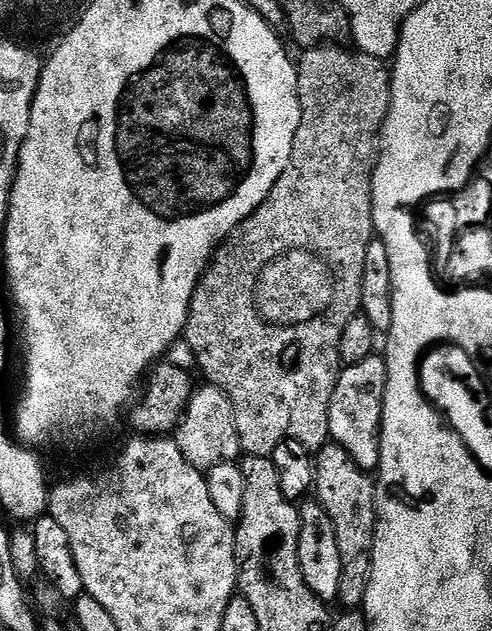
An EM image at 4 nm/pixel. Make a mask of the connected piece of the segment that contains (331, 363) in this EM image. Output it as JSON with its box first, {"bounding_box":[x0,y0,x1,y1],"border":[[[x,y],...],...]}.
{"bounding_box":[185,42,391,457],"border":[[[335,42],[306,49],[302,53],[303,61],[298,61],[299,101],[303,107],[301,126],[297,126],[297,134],[293,138],[293,154],[289,158],[289,166],[277,178],[273,190],[265,198],[265,202],[245,222],[241,222],[227,235],[227,239],[215,249],[206,273],[199,280],[197,290],[191,299],[191,310],[187,319],[185,340],[193,348],[198,371],[208,376],[226,392],[235,407],[235,425],[239,431],[239,447],[251,456],[270,457],[275,447],[283,440],[296,439],[307,447],[312,454],[318,453],[329,442],[329,410],[334,388],[338,384],[341,371],[339,356],[344,365],[364,362],[376,355],[375,339],[377,333],[373,322],[360,314],[361,278],[365,274],[365,254],[373,243],[375,223],[373,222],[373,206],[371,205],[371,174],[373,161],[377,156],[377,141],[383,131],[383,123],[387,120],[391,105],[391,73],[386,63],[369,54],[360,52],[354,47],[340,46]]]}

